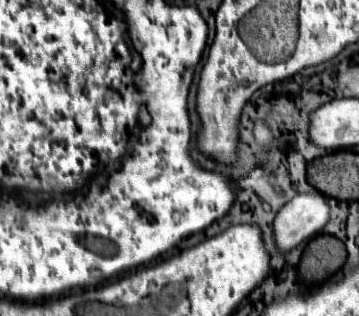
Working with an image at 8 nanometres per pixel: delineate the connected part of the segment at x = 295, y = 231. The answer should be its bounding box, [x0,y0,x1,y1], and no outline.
[273,193,329,253]

